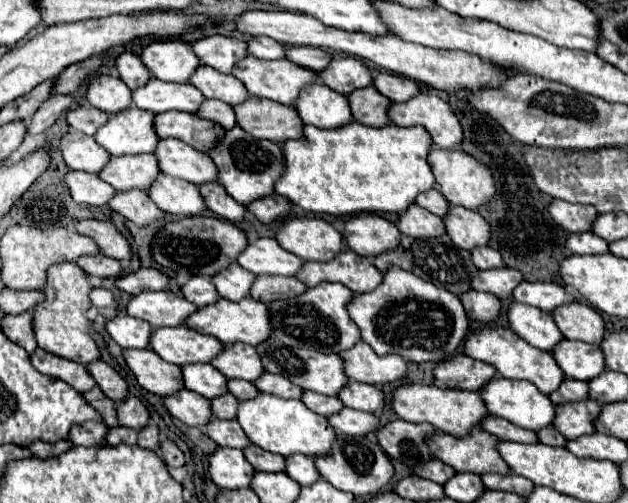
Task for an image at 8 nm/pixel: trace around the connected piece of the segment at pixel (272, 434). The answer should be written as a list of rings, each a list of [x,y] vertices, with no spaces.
[[[259,393],[253,401],[243,401],[239,405],[237,421],[247,433],[247,437],[265,451],[289,457],[291,453],[301,453],[307,457],[325,457],[335,443],[335,429],[323,415],[313,413],[297,399],[281,399],[275,395]]]

